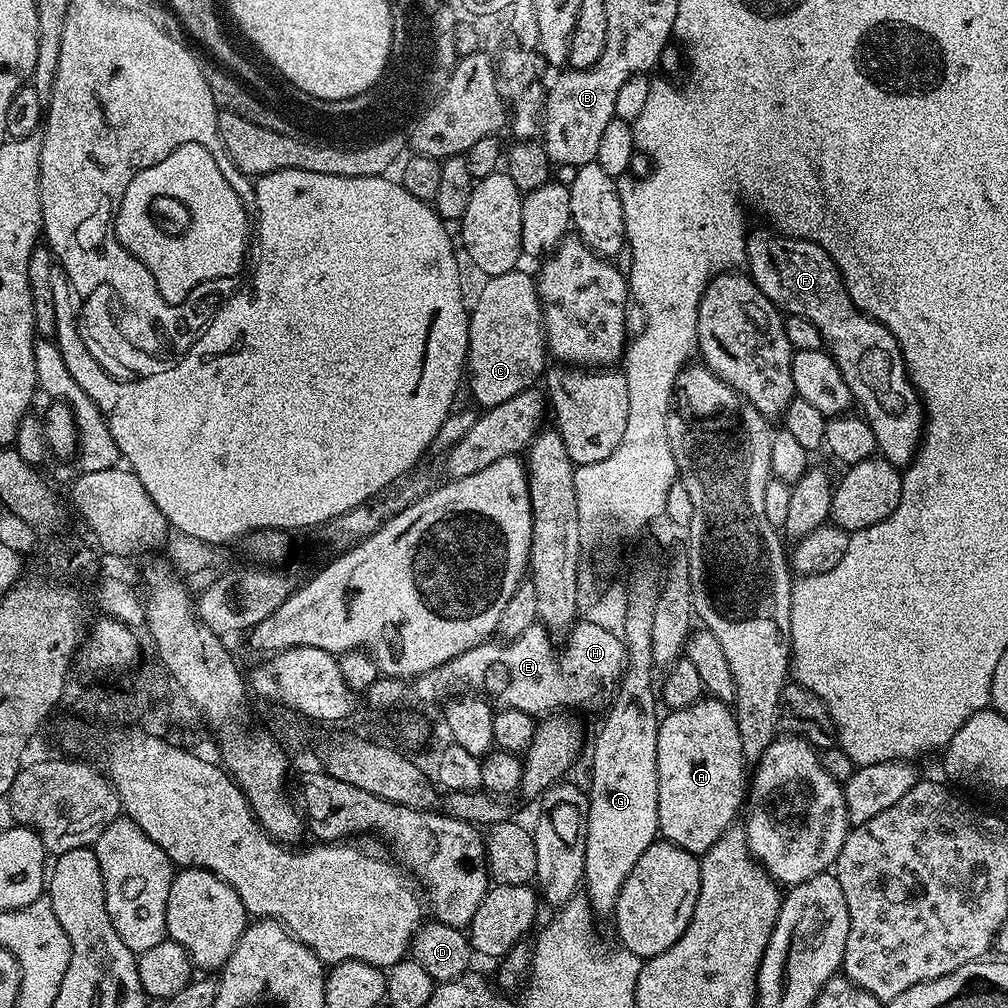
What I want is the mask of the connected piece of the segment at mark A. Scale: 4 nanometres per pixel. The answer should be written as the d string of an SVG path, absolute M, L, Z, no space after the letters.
M702 698L685 708L678 708L667 713L668 717L660 720L660 729L658 730L658 826L659 835L667 840L669 844L676 844L682 850L693 854L703 854L722 838L722 834L727 828L733 827L737 823L736 815L741 815L742 805L746 800L746 772L744 776L744 767L746 761L742 754L742 738L738 738L738 726L736 725L736 713L727 704L720 700L711 698Z

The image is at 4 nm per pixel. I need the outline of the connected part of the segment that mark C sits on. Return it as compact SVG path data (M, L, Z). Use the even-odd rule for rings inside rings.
M520 268L489 277L480 290L474 306L469 313L468 323L468 359L466 376L470 378L470 390L479 407L492 408L501 405L515 394L533 387L545 373L548 351L544 339L543 309L537 294L536 283L531 273L526 274Z

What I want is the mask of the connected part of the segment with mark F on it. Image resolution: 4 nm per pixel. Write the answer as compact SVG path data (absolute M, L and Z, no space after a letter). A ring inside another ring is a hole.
M764 228L758 229L757 232L749 231L747 271L762 290L762 294L766 294L766 298L770 298L777 308L785 313L806 318L814 322L814 326L818 326L827 351L836 359L838 370L842 370L842 378L846 378L846 386L850 386L853 401L858 408L860 404L859 411L867 420L870 430L874 430L879 455L895 466L911 464L916 449L920 447L926 417L916 388L908 379L904 356L900 352L894 334L890 334L885 324L878 323L856 307L846 290L844 279L840 277L840 271L837 270L830 254L822 250L822 246L809 240L797 240L785 236L776 230L771 231L767 232Z

